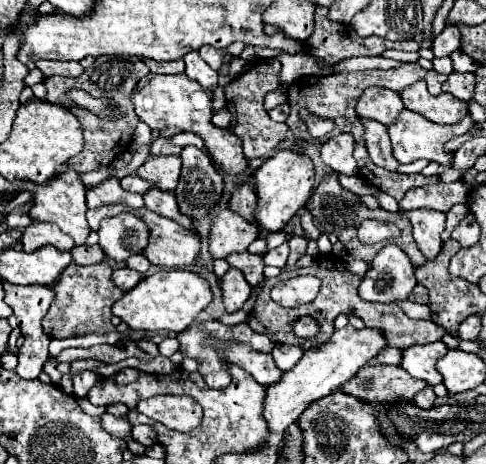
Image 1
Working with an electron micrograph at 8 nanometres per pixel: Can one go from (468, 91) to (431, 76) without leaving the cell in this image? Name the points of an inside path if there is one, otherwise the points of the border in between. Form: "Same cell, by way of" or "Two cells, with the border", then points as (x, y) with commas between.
Two cells, with the border (443, 92), (441, 88), (444, 84), (444, 81), (446, 81), (447, 76)

